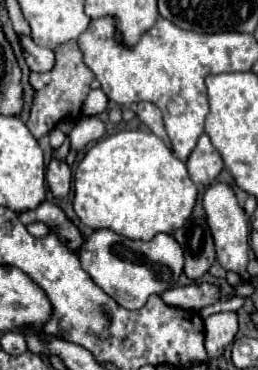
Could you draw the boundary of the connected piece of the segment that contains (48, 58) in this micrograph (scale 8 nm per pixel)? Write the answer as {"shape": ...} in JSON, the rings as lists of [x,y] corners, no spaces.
{"shape":[[[20,37],[20,43],[24,45],[24,59],[32,71],[38,73],[48,73],[54,69],[56,55],[52,49],[36,45],[30,37]]]}

